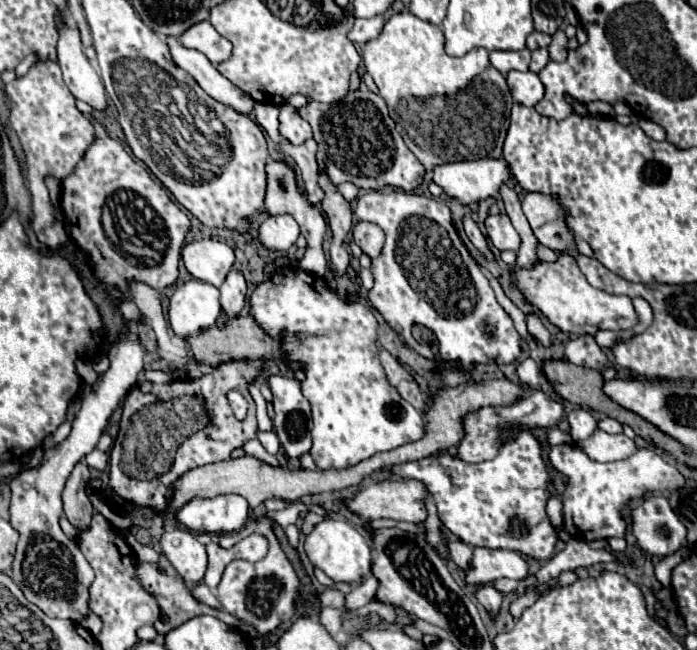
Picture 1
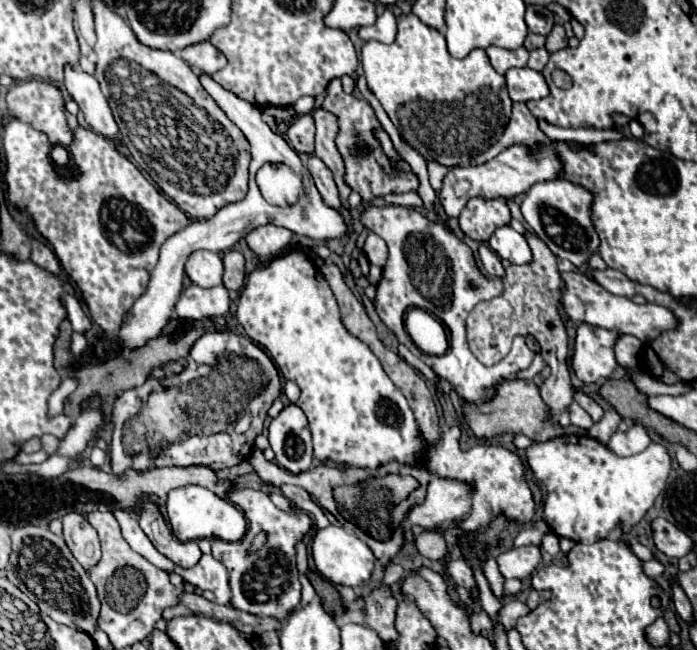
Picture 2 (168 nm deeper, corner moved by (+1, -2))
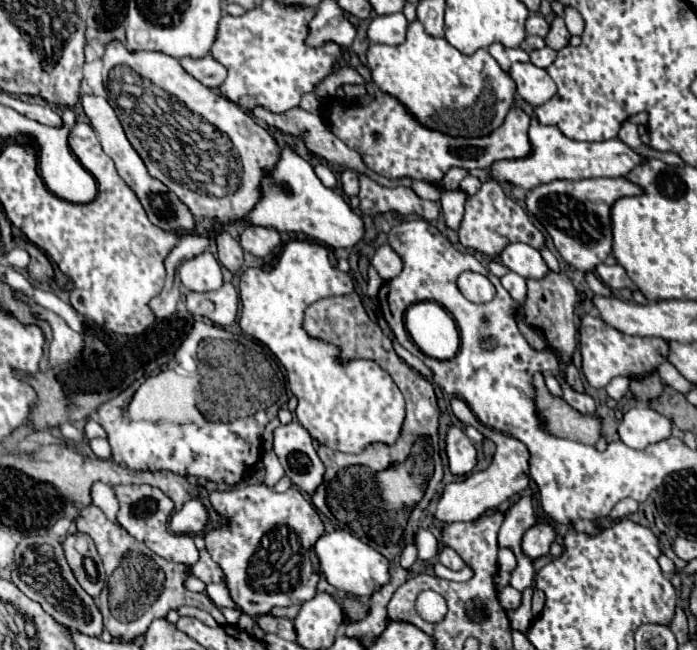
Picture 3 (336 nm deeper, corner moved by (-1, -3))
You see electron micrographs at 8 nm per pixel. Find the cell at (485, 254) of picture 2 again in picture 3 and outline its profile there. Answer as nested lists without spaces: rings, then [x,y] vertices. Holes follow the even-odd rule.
[[[506,273],[500,281],[502,281],[504,289],[510,293],[510,297],[518,305],[524,305],[524,301],[526,301],[526,279],[518,277],[516,273]]]

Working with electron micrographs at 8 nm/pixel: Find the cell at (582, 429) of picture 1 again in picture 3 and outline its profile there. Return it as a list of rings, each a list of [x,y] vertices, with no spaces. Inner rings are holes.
[[[558,377],[560,385],[562,385],[562,399],[566,399],[576,411],[584,413],[584,415],[592,415],[594,413],[594,399],[588,393],[578,393],[574,391],[564,377]]]

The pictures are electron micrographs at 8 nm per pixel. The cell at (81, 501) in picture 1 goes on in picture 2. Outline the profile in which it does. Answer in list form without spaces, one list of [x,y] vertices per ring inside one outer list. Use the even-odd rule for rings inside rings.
[[[68,512],[64,516],[64,540],[68,548],[74,552],[76,560],[88,570],[100,560],[100,540],[92,524],[78,514],[78,512]]]

